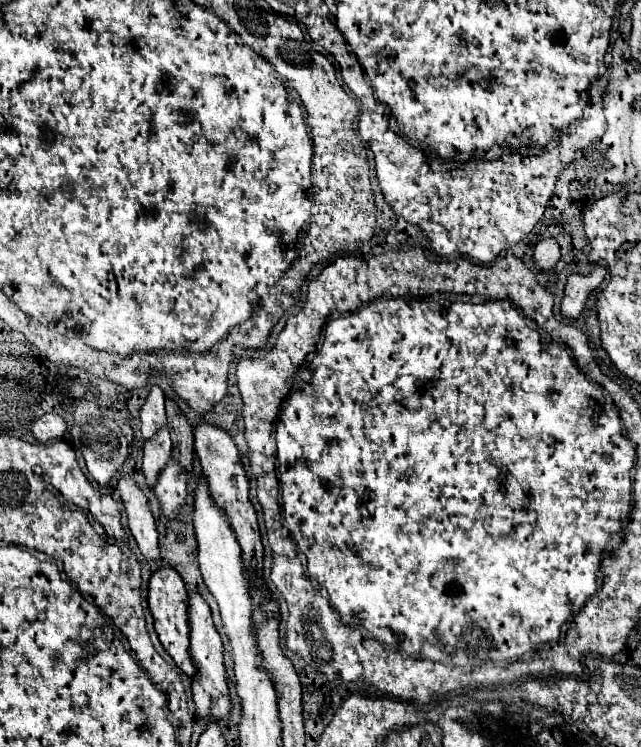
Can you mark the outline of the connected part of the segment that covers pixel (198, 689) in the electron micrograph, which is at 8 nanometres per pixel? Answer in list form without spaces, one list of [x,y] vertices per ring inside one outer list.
[[[188,592],[188,620],[190,620],[190,658],[196,666],[196,674],[192,678],[192,700],[202,718],[226,718],[230,712],[228,684],[222,662],[222,638],[214,628],[210,606],[194,592]]]

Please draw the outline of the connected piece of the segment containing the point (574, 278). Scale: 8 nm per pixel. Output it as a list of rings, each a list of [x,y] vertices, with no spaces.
[[[594,264],[588,274],[570,274],[564,290],[564,298],[560,304],[560,312],[564,318],[578,318],[588,294],[596,290],[606,276],[606,268],[600,264]]]

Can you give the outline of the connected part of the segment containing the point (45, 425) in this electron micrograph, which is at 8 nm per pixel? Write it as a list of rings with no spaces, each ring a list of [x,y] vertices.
[[[44,414],[32,424],[32,434],[42,444],[64,436],[64,432],[66,432],[66,422],[58,414]]]

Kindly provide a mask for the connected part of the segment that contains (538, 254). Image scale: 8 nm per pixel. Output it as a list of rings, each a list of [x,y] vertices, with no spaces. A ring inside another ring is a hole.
[[[542,238],[534,248],[534,260],[542,270],[554,268],[554,264],[560,260],[560,246],[556,238]]]

